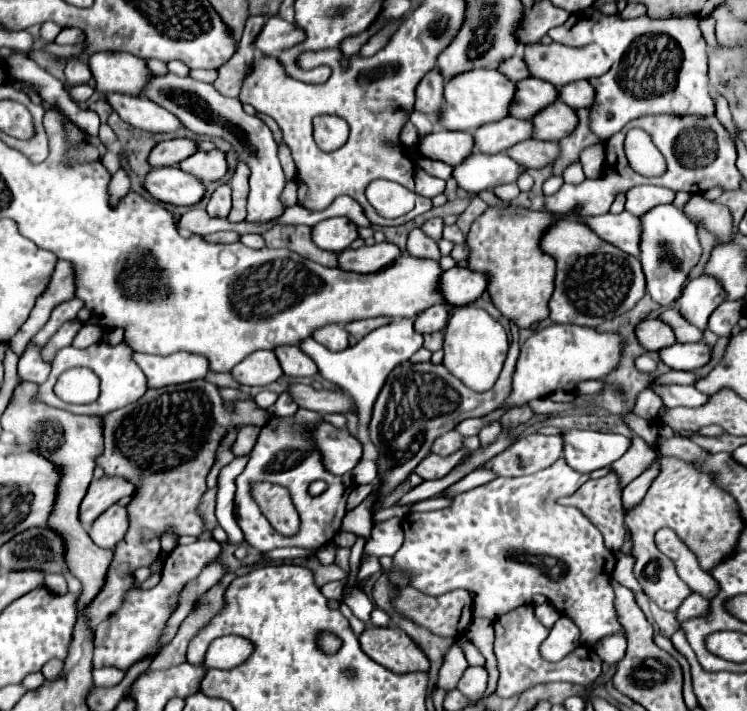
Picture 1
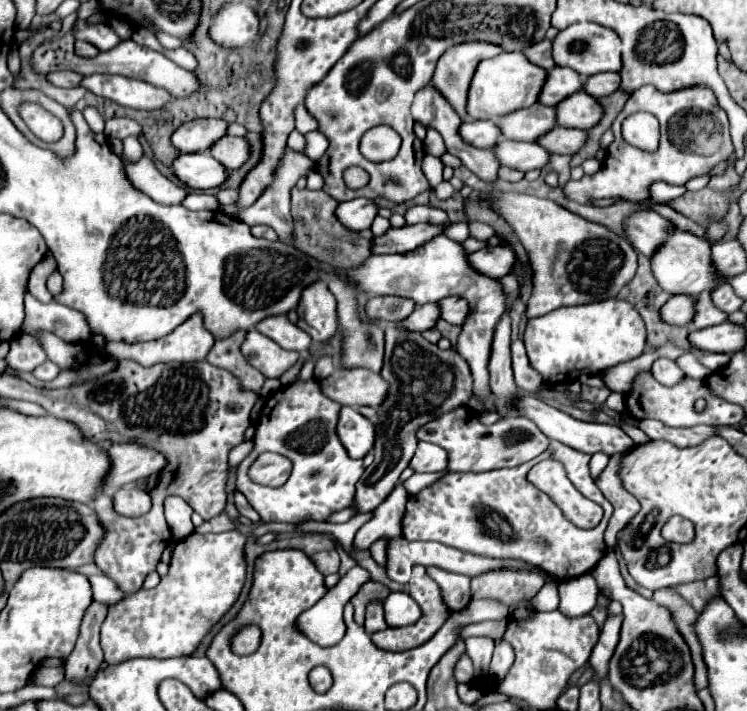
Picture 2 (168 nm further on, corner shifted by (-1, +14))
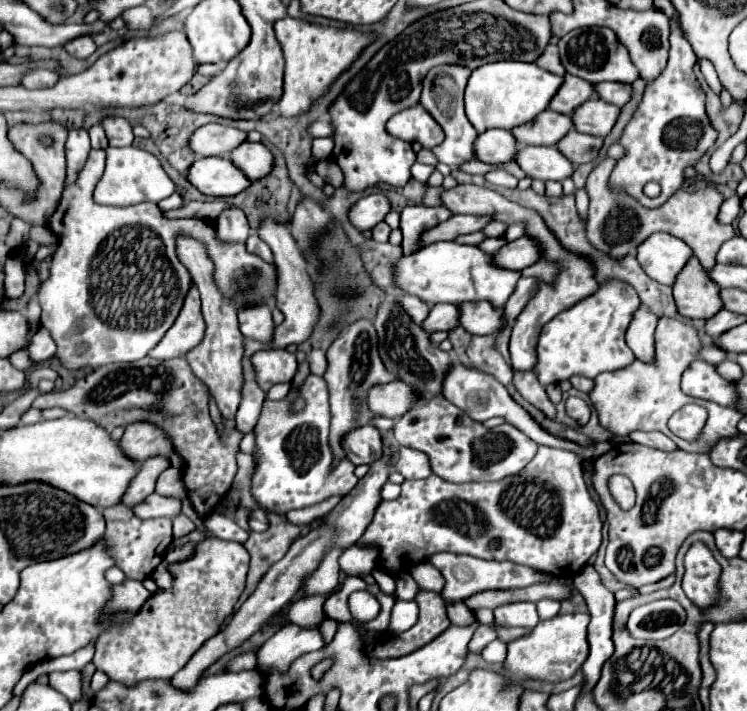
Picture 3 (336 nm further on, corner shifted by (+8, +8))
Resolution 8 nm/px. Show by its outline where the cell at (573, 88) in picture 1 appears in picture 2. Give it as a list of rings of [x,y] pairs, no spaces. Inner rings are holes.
[[[605,72],[605,74],[597,74],[597,76],[587,78],[585,92],[595,96],[595,98],[603,98],[603,96],[609,96],[609,94],[617,92],[619,84],[621,84],[621,76],[619,74]]]

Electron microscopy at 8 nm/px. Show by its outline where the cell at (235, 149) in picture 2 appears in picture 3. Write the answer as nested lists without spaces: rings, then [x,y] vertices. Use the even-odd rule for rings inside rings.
[[[242,142],[236,150],[232,150],[232,154],[228,154],[228,160],[250,180],[266,176],[272,168],[272,154],[260,142]]]

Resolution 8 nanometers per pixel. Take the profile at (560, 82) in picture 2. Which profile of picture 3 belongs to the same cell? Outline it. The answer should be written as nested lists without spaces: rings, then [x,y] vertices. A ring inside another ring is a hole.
[[[572,74],[564,76],[564,84],[556,92],[556,98],[548,104],[550,110],[560,112],[560,114],[572,114],[576,106],[586,102],[594,94],[594,86],[582,78],[576,78]]]

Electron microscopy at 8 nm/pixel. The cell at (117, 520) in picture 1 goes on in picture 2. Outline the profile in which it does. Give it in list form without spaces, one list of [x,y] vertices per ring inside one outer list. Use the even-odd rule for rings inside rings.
[[[125,486],[115,494],[115,508],[123,516],[143,516],[151,510],[151,496],[147,490]]]

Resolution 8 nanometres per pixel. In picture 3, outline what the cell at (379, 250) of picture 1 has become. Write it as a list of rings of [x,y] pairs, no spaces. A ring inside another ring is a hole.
[[[450,216],[446,222],[440,222],[432,230],[426,230],[420,236],[420,246],[428,246],[440,240],[454,240],[460,234],[470,234],[482,230],[490,220],[478,216]]]

